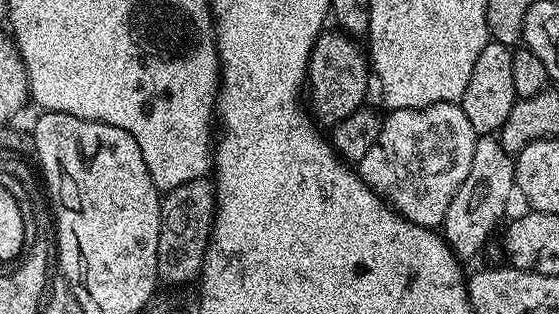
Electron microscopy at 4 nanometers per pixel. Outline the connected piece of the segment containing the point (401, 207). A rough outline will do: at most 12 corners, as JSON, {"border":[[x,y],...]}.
{"border":[[458,103],[390,111],[356,165],[438,229],[479,137]]}

